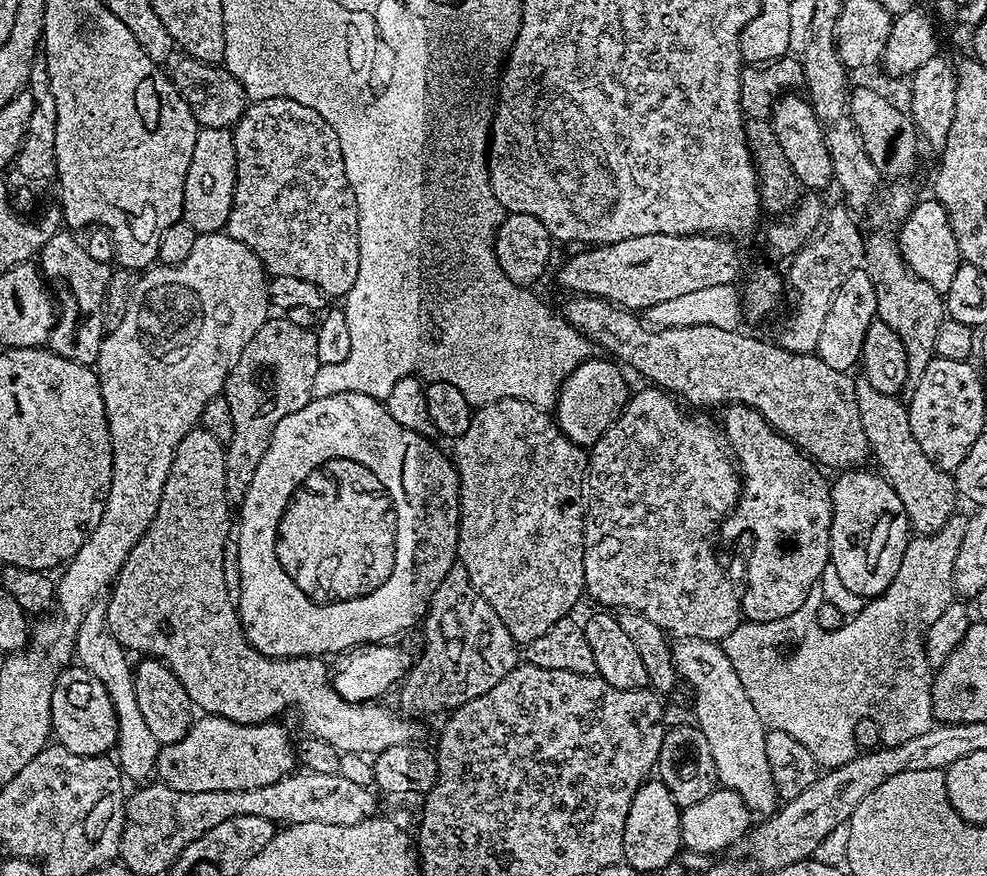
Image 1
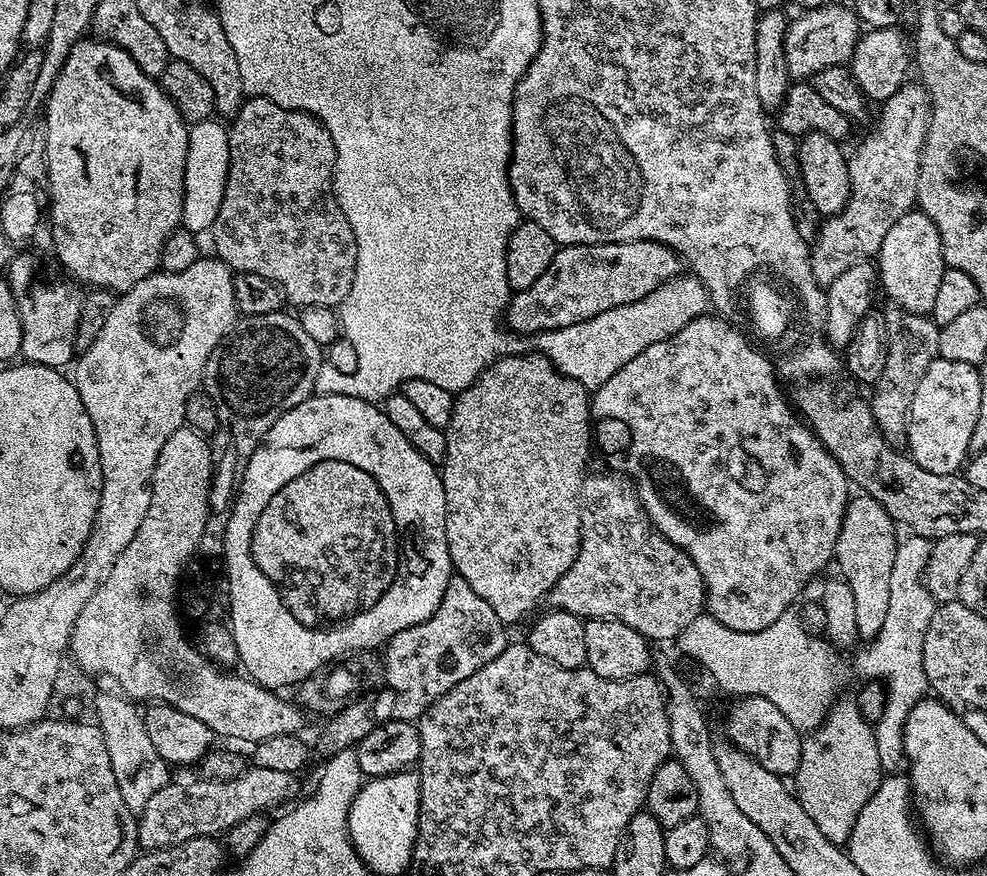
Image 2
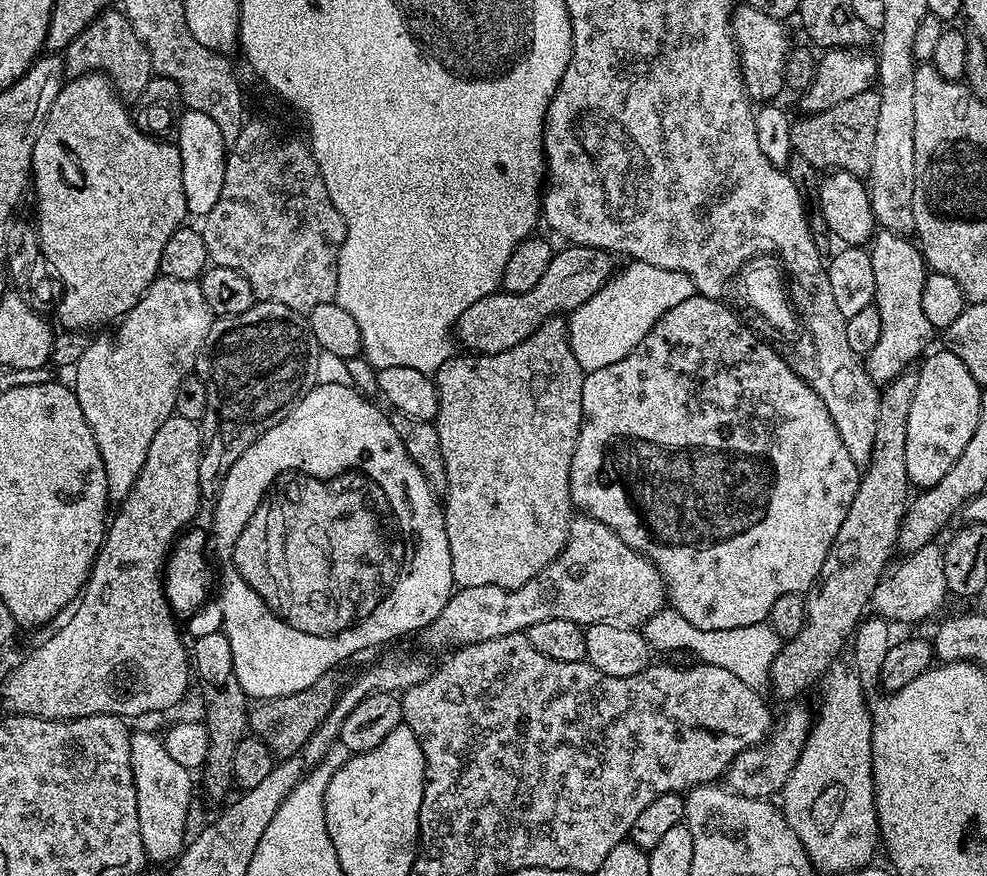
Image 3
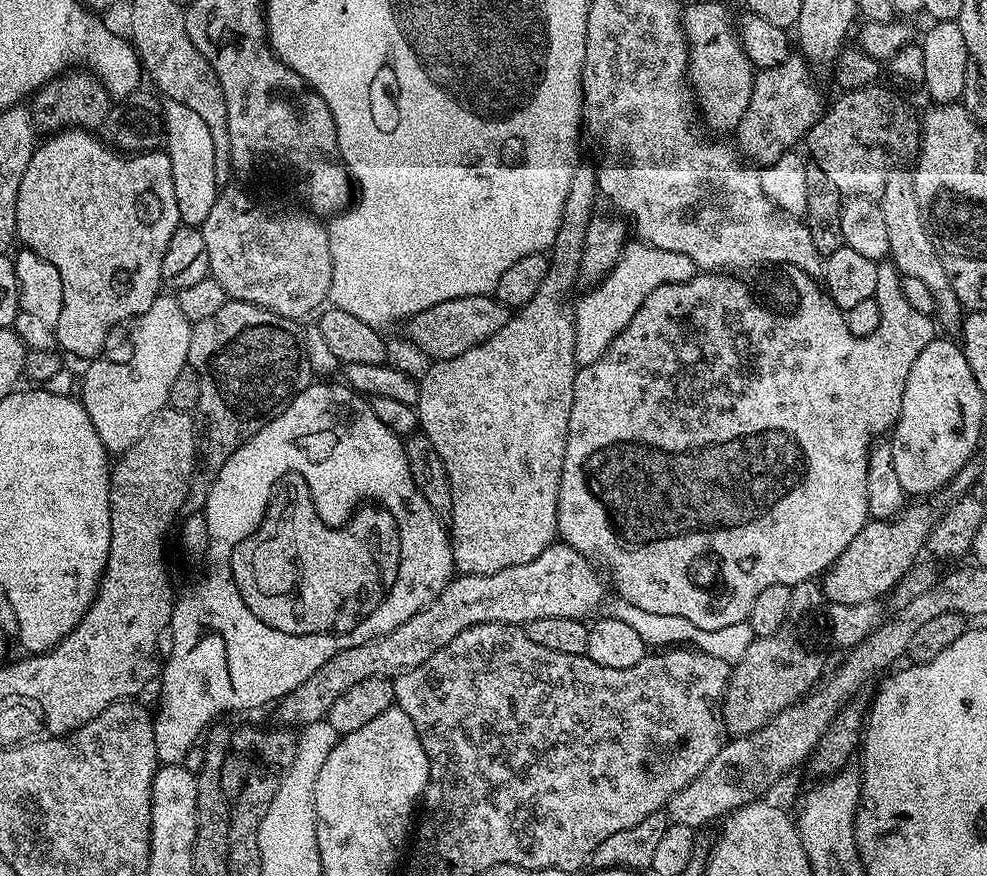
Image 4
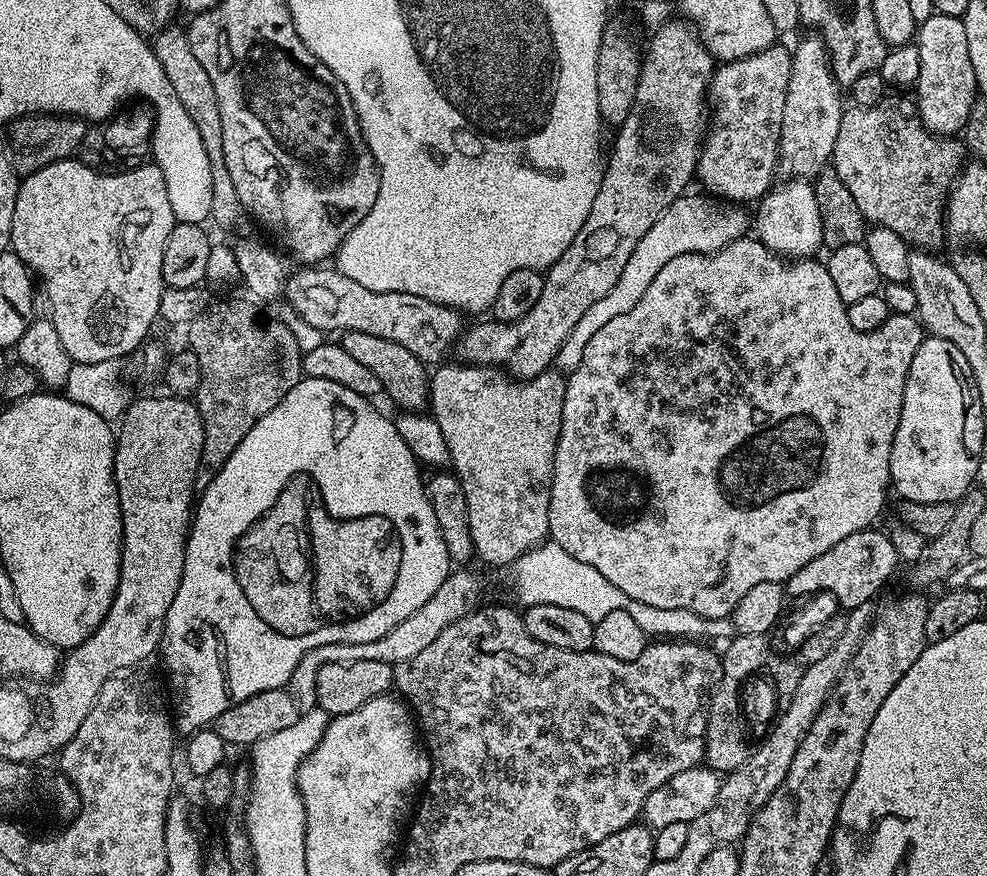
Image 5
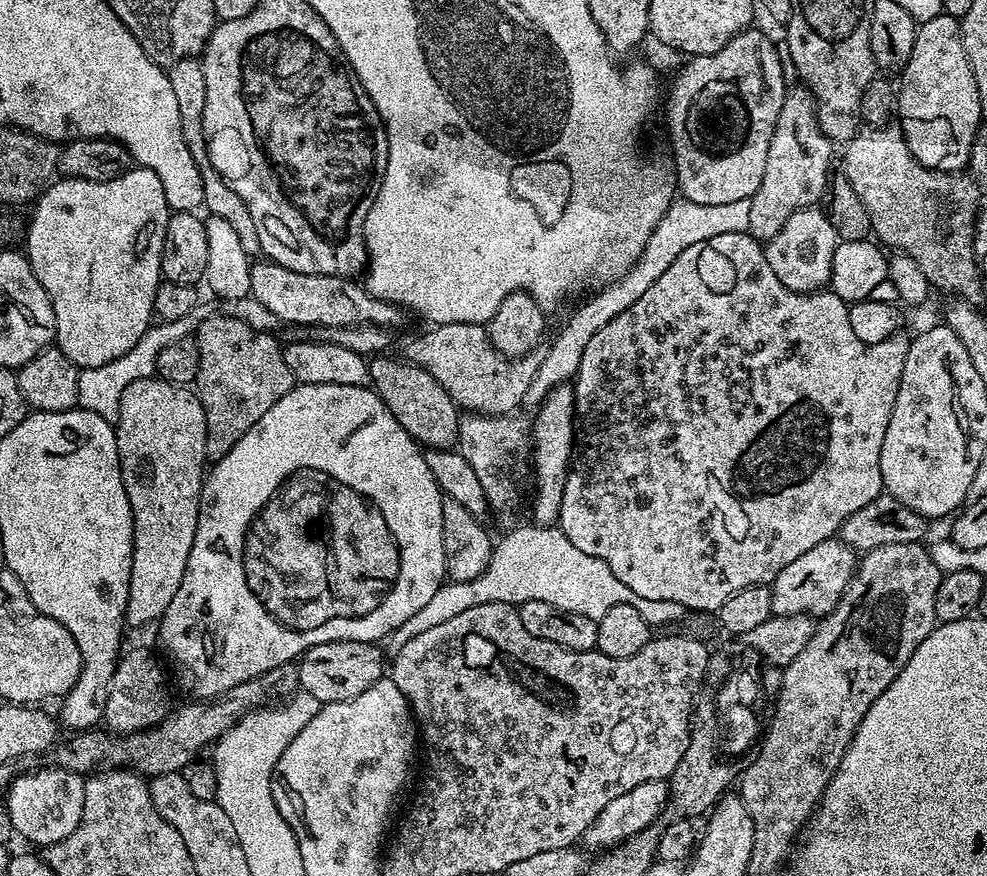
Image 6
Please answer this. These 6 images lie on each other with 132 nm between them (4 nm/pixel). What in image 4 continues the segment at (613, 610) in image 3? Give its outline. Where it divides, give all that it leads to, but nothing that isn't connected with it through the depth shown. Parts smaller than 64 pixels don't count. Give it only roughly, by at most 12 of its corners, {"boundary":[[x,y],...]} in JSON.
{"boundary":[[569,544],[457,575],[414,618],[334,654],[275,705],[299,730],[479,624],[587,621],[605,577]]}

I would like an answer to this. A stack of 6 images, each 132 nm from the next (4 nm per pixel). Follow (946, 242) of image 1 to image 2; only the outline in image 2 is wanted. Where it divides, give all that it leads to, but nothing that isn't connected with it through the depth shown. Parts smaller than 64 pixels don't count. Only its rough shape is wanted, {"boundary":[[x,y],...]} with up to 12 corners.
{"boundary":[[913,210],[886,230],[878,284],[932,313],[945,267],[938,226]]}

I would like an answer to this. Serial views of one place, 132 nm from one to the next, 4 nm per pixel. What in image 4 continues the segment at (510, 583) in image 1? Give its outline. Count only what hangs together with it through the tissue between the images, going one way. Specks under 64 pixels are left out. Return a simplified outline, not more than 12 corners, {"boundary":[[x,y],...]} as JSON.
{"boundary":[[572,170],[538,294],[429,363],[415,404],[466,576],[557,539],[576,284]]}

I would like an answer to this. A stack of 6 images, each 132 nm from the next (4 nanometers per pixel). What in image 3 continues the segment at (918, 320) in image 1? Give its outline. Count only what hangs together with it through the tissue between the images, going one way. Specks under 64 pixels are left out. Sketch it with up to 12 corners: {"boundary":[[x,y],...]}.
{"boundary":[[916,372],[883,385],[872,457],[770,688],[841,659],[902,536]]}

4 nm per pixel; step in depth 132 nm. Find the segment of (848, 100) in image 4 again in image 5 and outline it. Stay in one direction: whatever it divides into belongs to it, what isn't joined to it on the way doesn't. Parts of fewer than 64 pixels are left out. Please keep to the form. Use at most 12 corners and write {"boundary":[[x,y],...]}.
{"boundary":[[915,99],[852,106],[830,167],[869,225],[944,244],[966,149]]}

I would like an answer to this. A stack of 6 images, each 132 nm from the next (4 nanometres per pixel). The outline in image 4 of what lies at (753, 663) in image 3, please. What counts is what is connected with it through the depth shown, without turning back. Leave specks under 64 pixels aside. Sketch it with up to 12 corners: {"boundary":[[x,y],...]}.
{"boundary":[[619,598],[607,615],[645,646],[691,646],[735,662],[756,639],[746,622],[702,630],[674,614],[650,614]]}

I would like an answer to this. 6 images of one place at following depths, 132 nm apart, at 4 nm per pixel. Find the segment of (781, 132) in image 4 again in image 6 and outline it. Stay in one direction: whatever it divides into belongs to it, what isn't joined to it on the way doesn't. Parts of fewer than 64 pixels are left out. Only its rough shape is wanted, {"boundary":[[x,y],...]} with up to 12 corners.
{"boundary":[[756,26],[668,92],[674,184],[752,199],[786,95]]}

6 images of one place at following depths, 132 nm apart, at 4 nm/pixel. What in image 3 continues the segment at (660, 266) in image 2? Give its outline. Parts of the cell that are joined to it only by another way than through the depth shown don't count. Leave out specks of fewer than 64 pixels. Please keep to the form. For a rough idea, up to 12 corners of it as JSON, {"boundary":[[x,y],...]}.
{"boundary":[[568,244],[525,292],[497,290],[458,318],[472,354],[518,346],[614,275],[613,253]]}

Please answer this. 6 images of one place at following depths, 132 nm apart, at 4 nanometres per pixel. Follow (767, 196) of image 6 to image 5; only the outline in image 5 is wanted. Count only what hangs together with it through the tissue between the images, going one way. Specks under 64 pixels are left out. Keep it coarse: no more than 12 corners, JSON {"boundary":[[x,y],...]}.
{"boundary":[[819,35],[791,49],[778,172],[829,167],[846,111]]}

